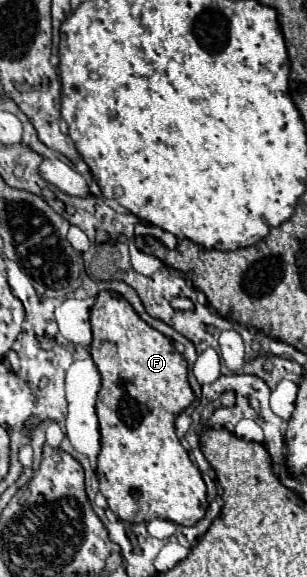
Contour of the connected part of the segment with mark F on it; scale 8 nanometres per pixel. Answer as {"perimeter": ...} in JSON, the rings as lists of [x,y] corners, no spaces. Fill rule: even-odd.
{"perimeter":[[[103,290],[97,294],[95,306],[91,308],[91,326],[91,356],[101,372],[101,390],[97,398],[101,432],[97,478],[109,510],[123,522],[149,522],[153,518],[165,518],[181,526],[197,524],[209,508],[207,488],[199,468],[189,460],[187,450],[175,436],[175,418],[195,400],[187,380],[185,358],[175,350],[167,336],[143,322],[131,304],[117,292]]]}

